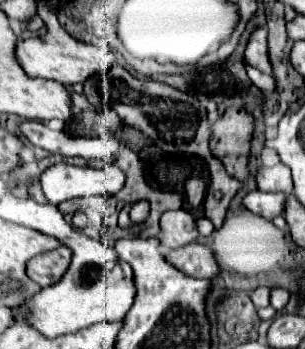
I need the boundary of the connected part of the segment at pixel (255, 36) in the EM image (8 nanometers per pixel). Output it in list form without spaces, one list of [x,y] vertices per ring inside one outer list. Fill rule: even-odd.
[[[255,28],[249,36],[249,42],[247,42],[247,48],[245,48],[245,60],[265,72],[265,74],[271,74],[271,68],[269,68],[269,60],[267,60],[267,44],[265,44],[265,36],[267,36],[267,28]]]

